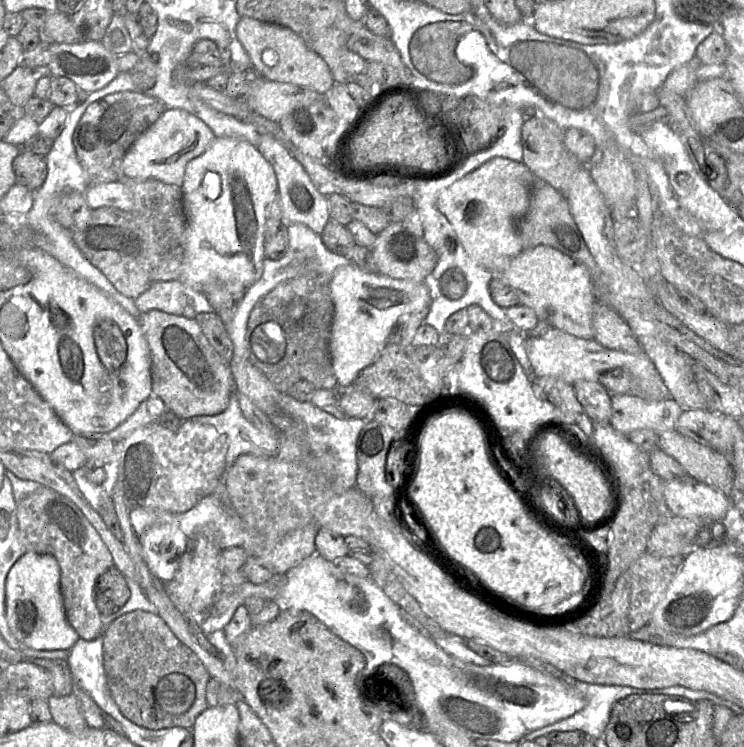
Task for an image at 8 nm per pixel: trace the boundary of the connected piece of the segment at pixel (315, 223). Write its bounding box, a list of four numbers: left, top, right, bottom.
[257,134,331,235]

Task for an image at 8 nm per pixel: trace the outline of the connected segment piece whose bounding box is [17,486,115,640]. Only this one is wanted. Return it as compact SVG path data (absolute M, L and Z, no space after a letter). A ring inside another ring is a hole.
M43 487L17 503L19 539L26 552L52 555L60 568L60 589L66 618L79 638L92 640L101 634L101 613L95 602L95 585L98 578L111 568L115 568L112 554L102 541L99 533L81 509L67 497L51 488Z

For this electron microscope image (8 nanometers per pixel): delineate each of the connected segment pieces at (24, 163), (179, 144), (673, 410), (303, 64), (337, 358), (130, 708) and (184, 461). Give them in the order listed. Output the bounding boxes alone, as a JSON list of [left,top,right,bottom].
[[13,150,47,192],[122,109,215,186],[611,394,682,436],[236,17,335,94],[329,264,433,386],[103,610,211,730],[112,419,229,536]]

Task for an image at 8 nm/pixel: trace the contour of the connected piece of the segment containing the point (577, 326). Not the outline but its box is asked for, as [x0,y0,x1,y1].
[496,245,597,339]

